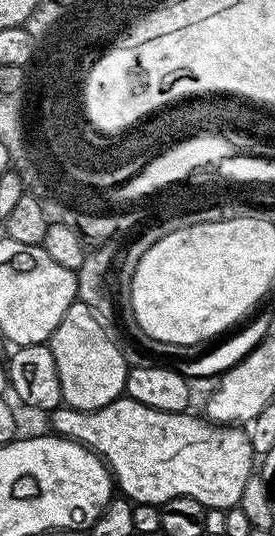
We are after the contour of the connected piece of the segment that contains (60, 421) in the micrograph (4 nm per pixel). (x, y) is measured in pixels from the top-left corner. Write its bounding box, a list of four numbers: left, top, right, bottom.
[48,395,256,508]

